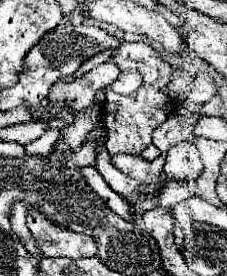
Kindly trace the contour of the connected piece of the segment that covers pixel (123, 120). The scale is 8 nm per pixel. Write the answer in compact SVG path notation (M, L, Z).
M121 42L119 48L113 50L113 58L119 70L139 70L143 76L143 84L129 96L115 94L105 88L105 106L103 106L103 126L107 128L107 150L109 154L133 154L139 156L147 146L151 146L153 130L167 120L167 116L175 110L173 100L167 96L167 84L171 82L173 68L159 58L159 54L143 42Z

